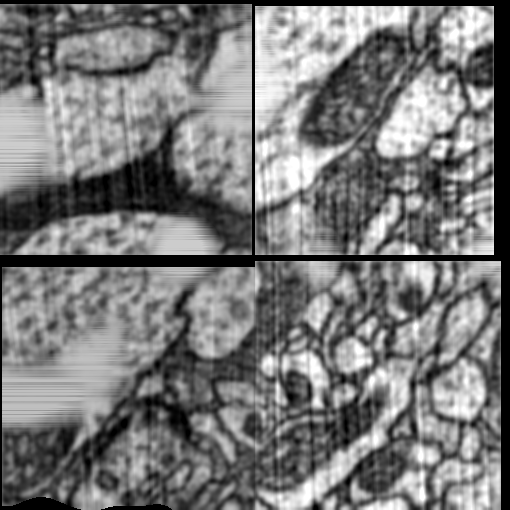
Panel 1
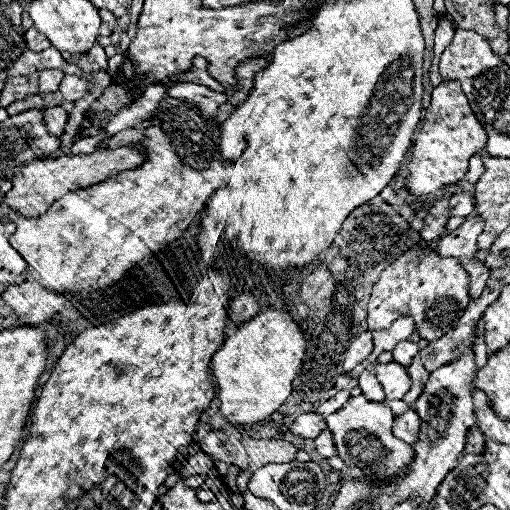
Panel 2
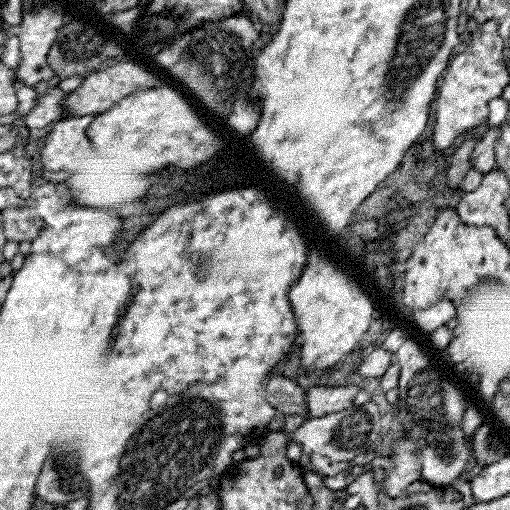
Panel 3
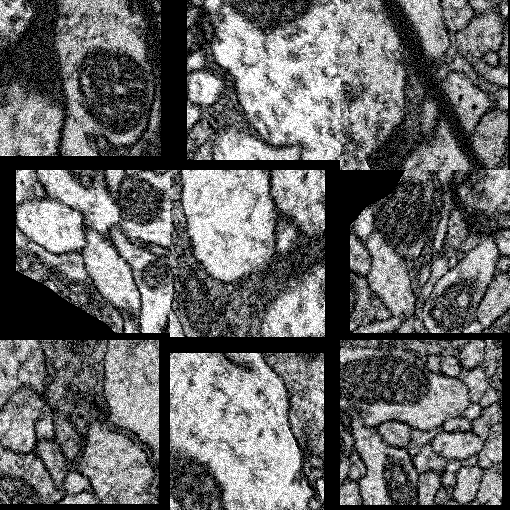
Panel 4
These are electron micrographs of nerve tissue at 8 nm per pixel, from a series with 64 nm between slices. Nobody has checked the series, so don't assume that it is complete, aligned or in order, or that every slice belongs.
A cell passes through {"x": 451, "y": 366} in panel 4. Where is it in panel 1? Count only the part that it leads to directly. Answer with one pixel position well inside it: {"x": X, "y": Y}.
{"x": 278, "y": 393}

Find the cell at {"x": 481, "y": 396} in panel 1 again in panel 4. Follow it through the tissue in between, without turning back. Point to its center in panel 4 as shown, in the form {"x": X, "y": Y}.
{"x": 52, "y": 225}

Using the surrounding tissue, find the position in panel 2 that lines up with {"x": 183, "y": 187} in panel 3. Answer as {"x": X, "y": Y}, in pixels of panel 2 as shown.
{"x": 105, "y": 298}

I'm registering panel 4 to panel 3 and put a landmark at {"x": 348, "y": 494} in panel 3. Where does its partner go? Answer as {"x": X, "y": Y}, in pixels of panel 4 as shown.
{"x": 434, "y": 268}

